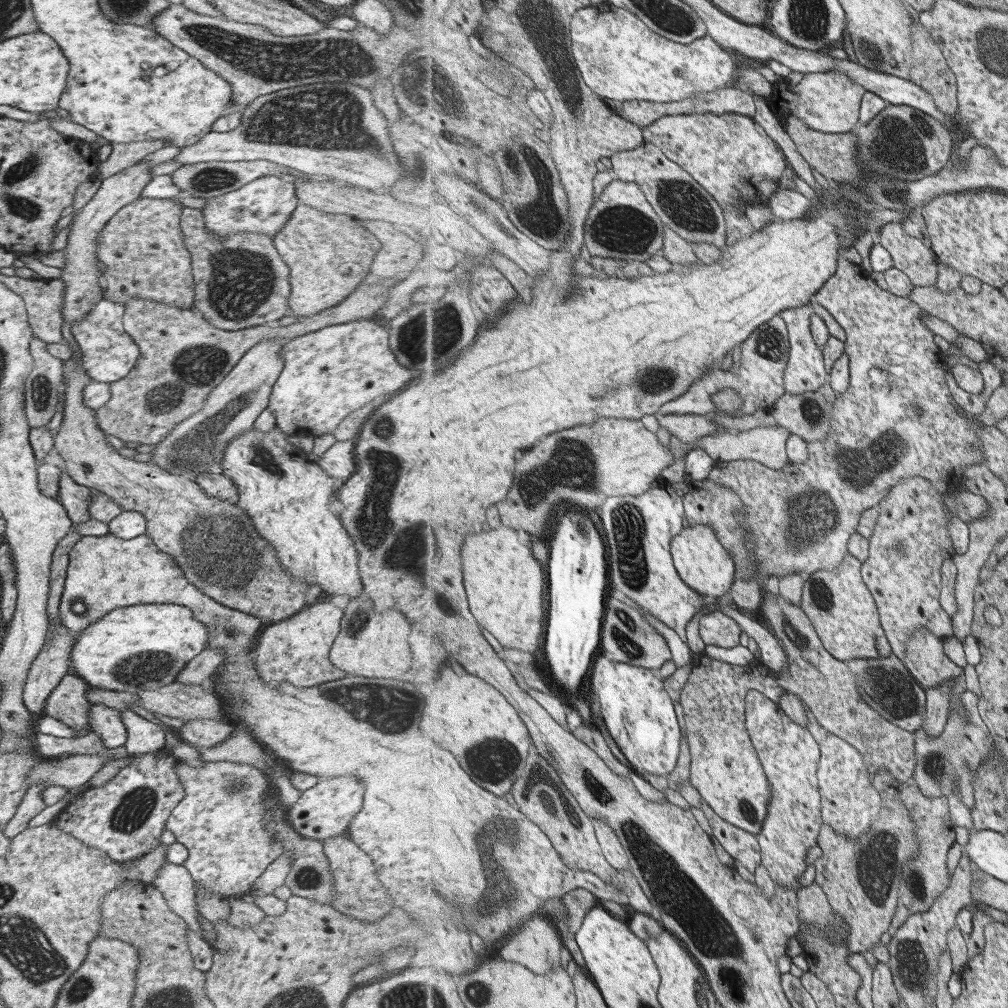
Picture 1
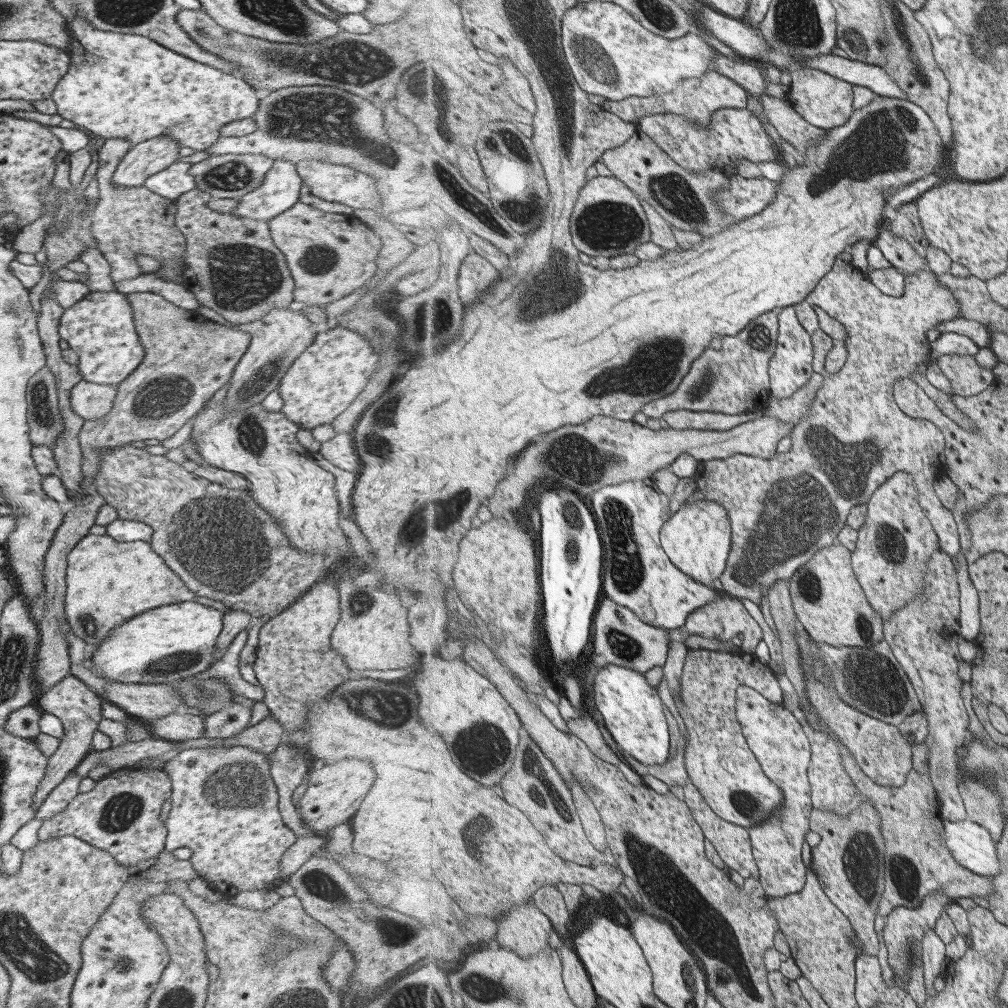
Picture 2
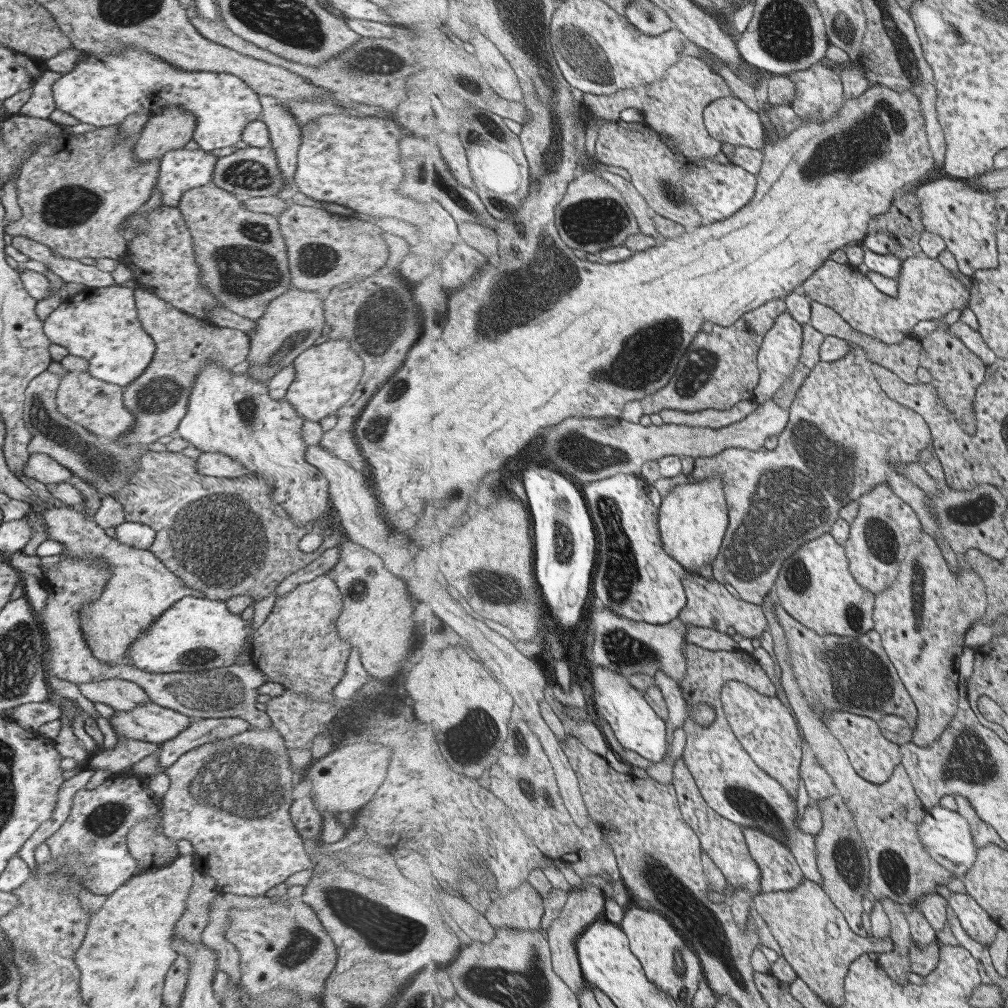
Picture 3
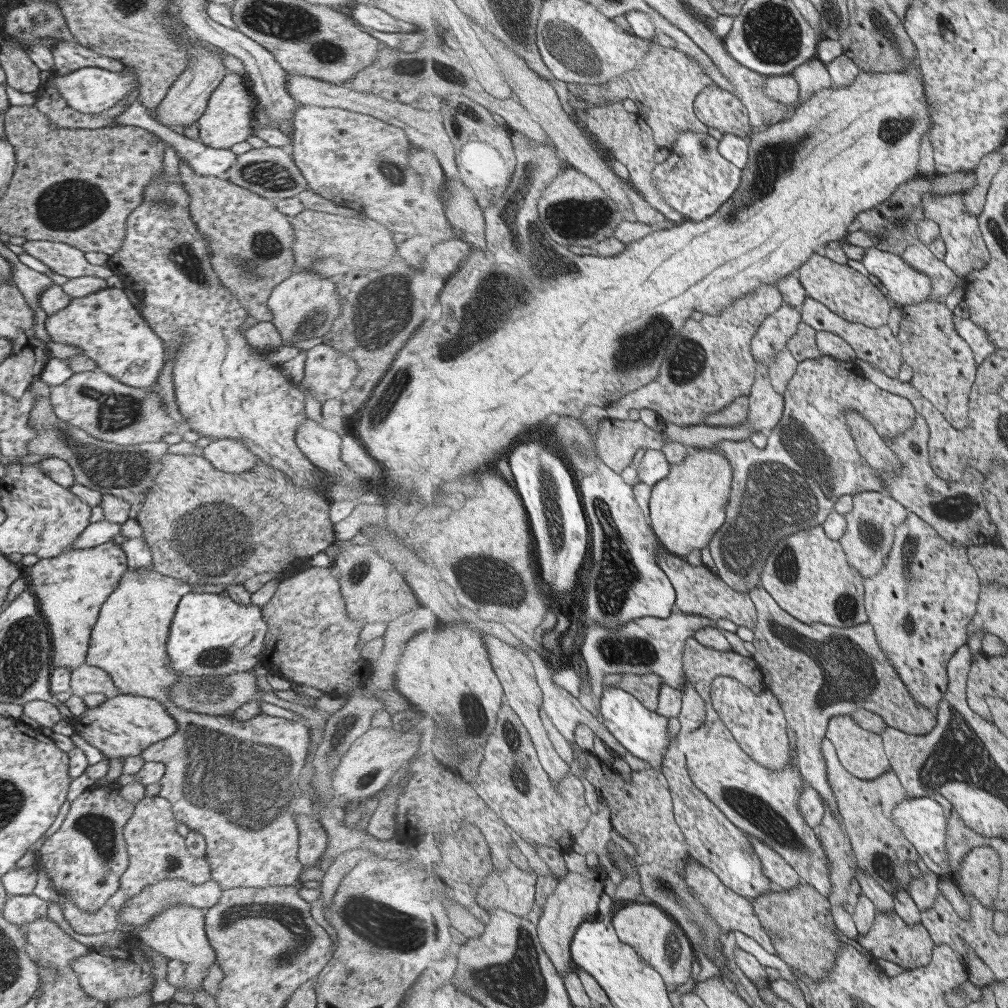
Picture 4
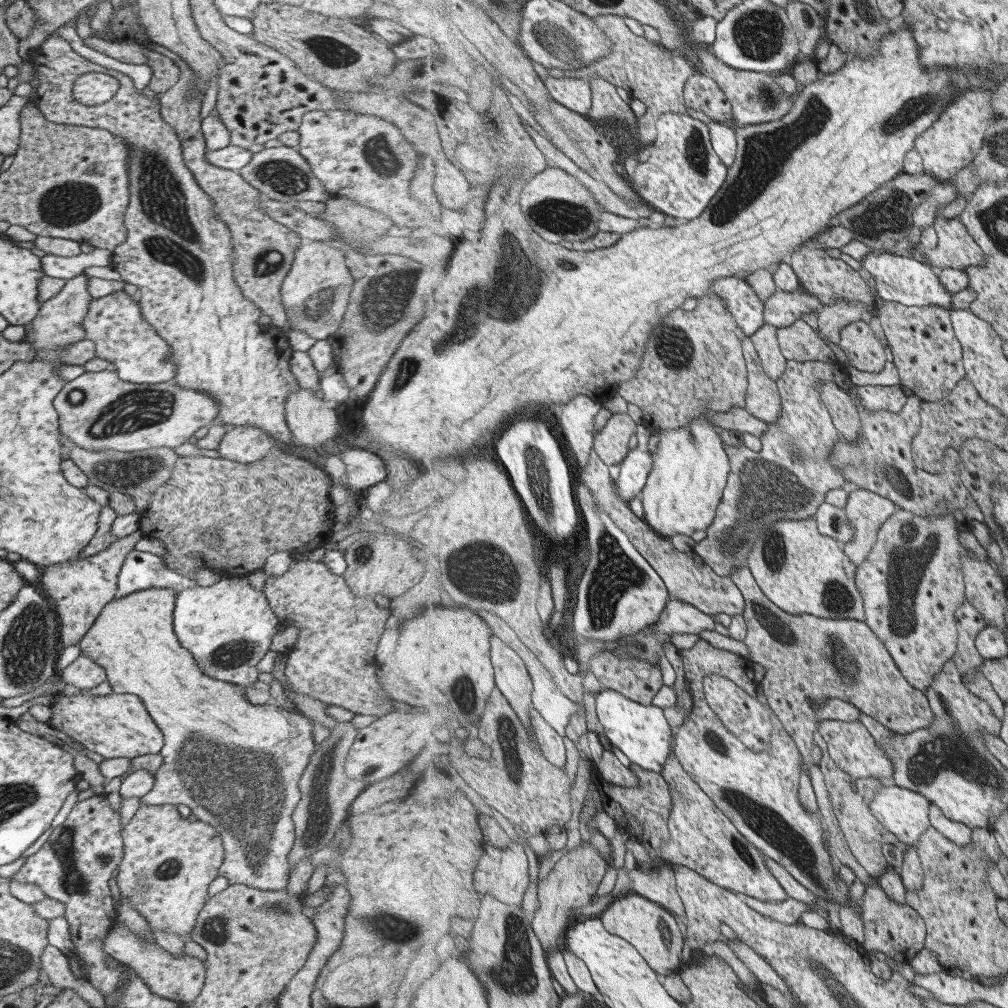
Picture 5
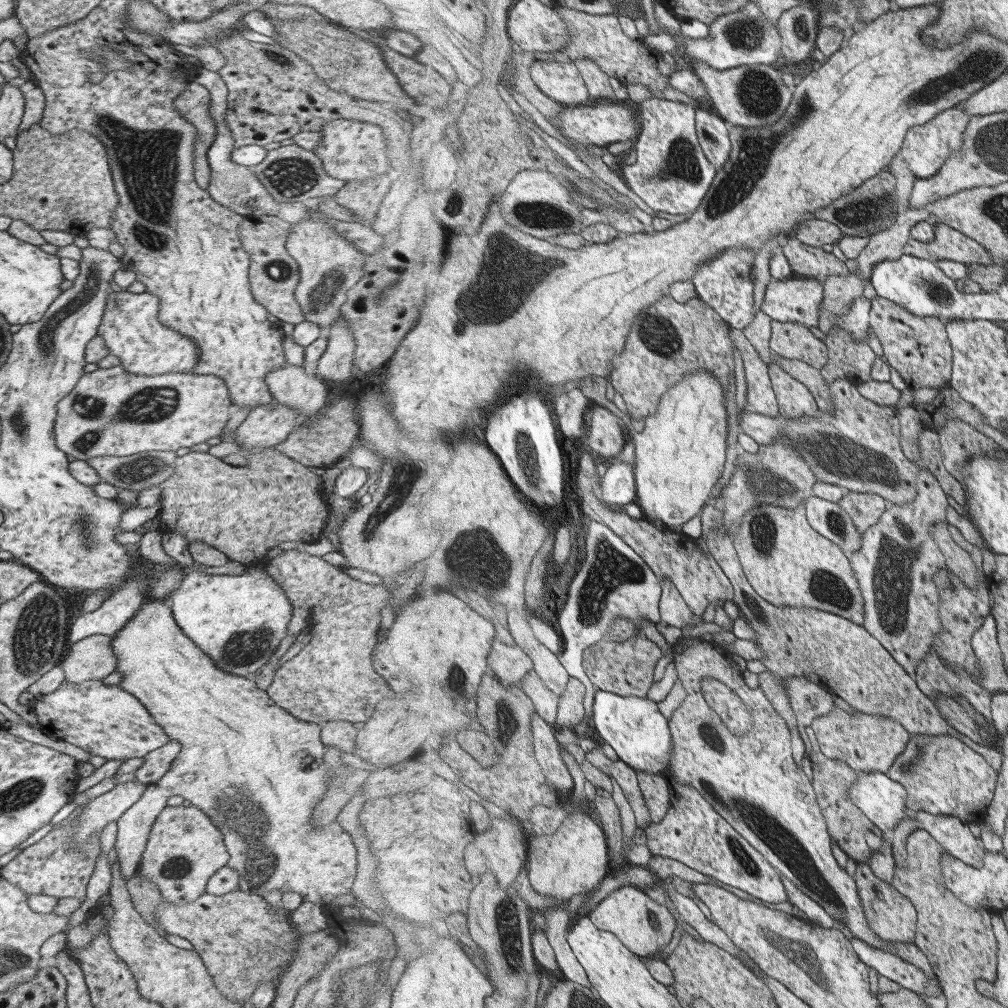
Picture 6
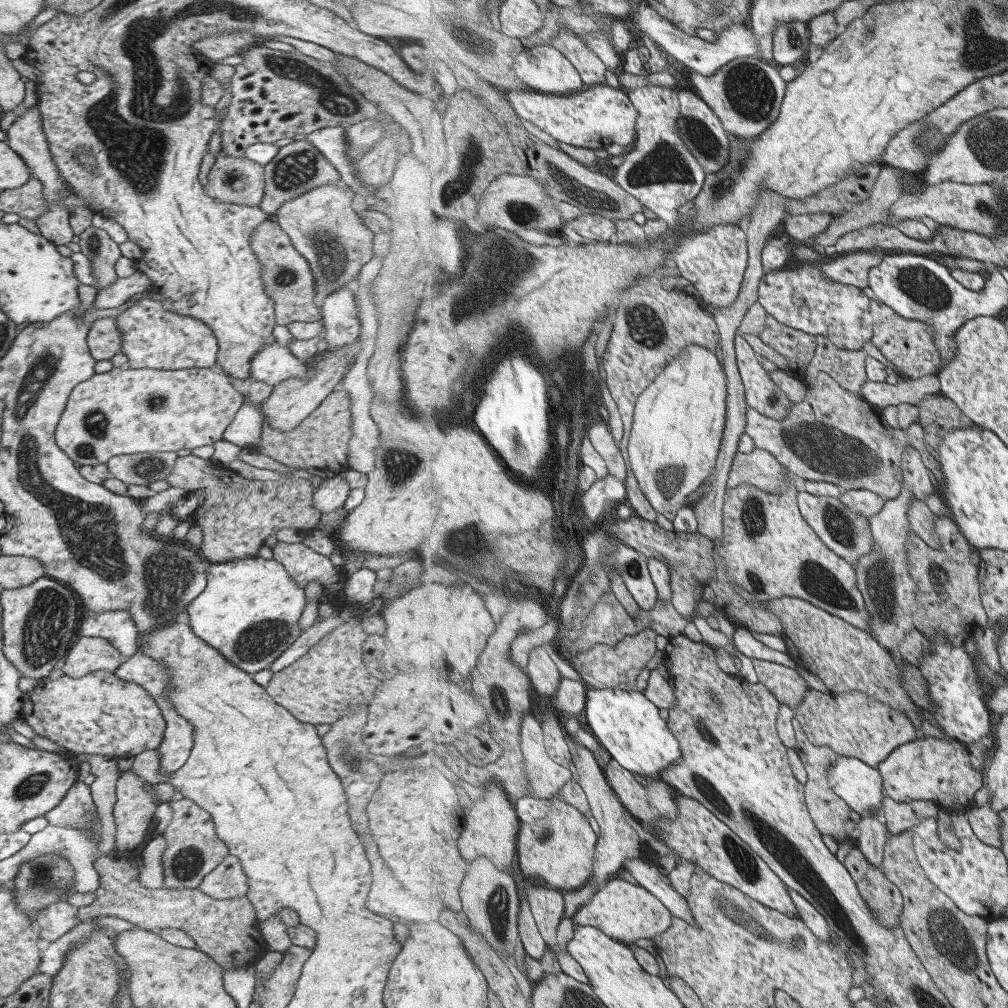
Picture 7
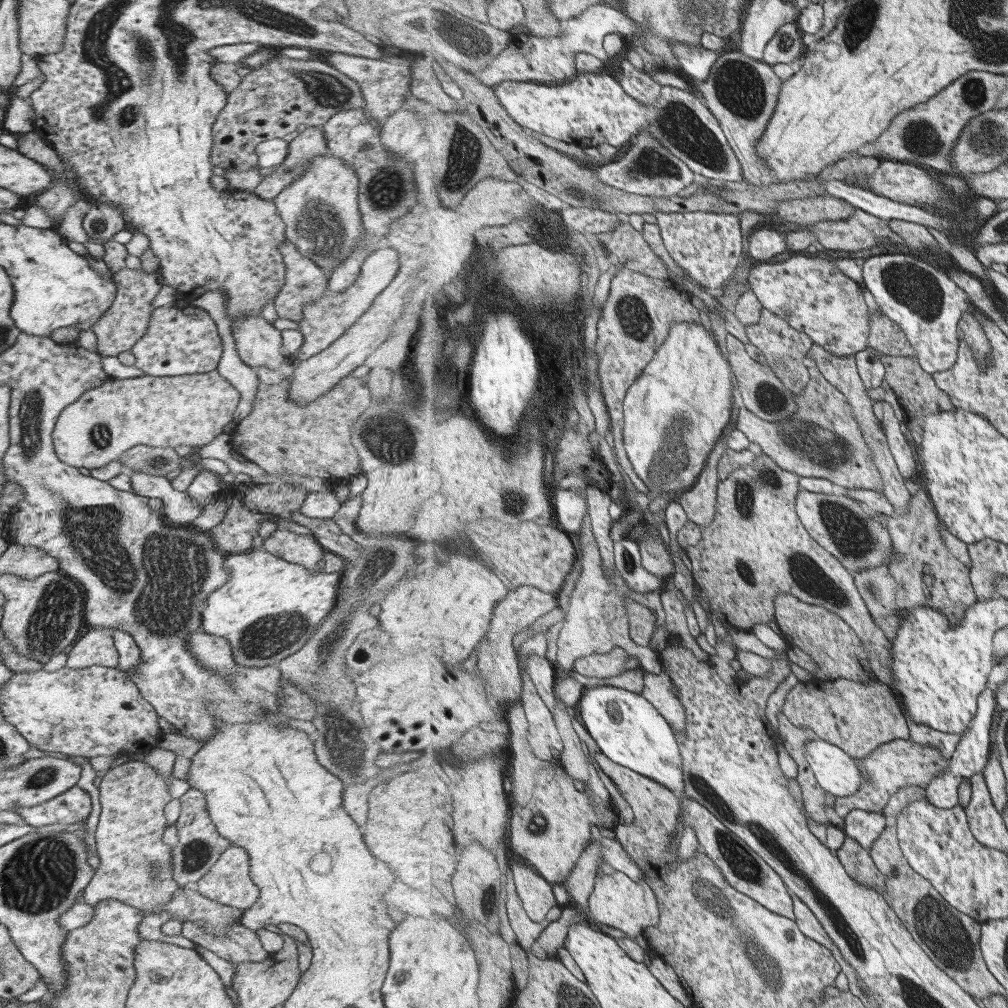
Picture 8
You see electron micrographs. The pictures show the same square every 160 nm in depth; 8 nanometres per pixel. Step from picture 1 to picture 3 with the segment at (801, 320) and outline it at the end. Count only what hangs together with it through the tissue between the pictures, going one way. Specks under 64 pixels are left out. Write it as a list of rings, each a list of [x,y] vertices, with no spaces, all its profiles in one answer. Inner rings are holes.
[[[789,313],[781,314],[765,335],[761,350],[758,354],[758,367],[760,368],[760,383],[755,389],[755,401],[765,404],[773,398],[789,376],[795,372],[796,366],[800,362],[803,350],[804,325],[795,320]]]

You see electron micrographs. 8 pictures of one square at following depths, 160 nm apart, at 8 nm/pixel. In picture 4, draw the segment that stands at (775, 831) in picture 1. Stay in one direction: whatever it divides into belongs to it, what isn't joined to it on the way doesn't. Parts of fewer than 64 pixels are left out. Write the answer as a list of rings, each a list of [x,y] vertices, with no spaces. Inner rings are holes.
[[[727,676],[718,677],[711,686],[714,713],[720,716],[720,720],[730,729],[737,742],[745,748],[745,752],[749,752],[749,755],[759,762],[769,762],[767,768],[771,770],[783,770],[790,764],[788,721],[780,701],[771,690],[760,695],[739,680]],[[749,835],[749,837],[753,848],[756,848],[756,853],[762,860],[764,872],[775,884],[785,890],[791,890],[804,882],[797,869],[788,860],[785,860],[780,852],[756,836]]]

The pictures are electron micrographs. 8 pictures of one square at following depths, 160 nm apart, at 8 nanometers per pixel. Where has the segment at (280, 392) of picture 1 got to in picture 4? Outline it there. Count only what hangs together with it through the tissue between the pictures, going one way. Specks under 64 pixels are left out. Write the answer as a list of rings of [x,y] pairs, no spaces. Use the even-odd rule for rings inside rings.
[[[325,341],[306,352],[303,376],[300,384],[322,405],[330,398],[339,399],[348,390],[357,376],[357,365]]]

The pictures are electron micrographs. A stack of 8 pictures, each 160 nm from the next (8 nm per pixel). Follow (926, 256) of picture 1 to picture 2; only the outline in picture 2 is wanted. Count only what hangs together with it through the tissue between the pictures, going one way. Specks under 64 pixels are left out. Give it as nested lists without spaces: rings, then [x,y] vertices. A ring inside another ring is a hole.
[[[884,226],[881,233],[874,240],[874,246],[881,249],[887,260],[896,269],[904,274],[916,274],[920,270],[929,268],[926,257],[923,258],[913,246],[911,242],[907,242],[905,238],[897,236],[895,232],[891,232],[890,228]]]

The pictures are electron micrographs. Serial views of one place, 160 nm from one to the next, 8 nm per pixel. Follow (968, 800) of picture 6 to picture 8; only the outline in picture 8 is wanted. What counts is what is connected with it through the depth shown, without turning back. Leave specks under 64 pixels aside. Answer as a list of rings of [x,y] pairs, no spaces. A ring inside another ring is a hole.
[[[897,739],[887,744],[882,744],[877,748],[873,754],[860,759],[865,769],[865,776],[868,778],[868,782],[863,780],[859,792],[855,792],[853,796],[833,796],[831,802],[836,814],[843,819],[856,808],[867,809],[871,812],[884,812],[886,804],[890,801],[893,795],[897,795],[901,788],[909,786],[919,786],[923,789],[927,789],[929,785],[932,785],[932,781],[937,779],[937,776],[941,775],[941,772],[945,772],[945,769],[950,765],[950,759],[944,757],[942,752],[935,748],[933,745],[927,745],[916,743],[913,740]]]

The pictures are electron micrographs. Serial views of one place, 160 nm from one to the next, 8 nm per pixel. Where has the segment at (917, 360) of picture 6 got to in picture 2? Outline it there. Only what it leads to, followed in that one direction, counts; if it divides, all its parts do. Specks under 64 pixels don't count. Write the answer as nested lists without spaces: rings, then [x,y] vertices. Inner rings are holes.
[[[943,353],[935,358],[941,370],[949,377],[954,392],[961,396],[975,396],[985,392],[996,376],[993,370],[979,366],[974,356]]]

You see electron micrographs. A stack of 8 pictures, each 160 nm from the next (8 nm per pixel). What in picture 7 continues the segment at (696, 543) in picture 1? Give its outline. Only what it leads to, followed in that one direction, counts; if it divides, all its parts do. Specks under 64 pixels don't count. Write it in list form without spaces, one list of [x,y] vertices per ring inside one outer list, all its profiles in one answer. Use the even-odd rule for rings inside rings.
[[[700,344],[688,346],[670,362],[669,368],[660,373],[658,379],[638,398],[627,461],[653,508],[672,521],[677,512],[689,504],[689,496],[693,496],[693,492],[701,492],[717,470],[717,457],[721,454],[729,412],[729,379],[725,363],[721,364],[713,350]]]

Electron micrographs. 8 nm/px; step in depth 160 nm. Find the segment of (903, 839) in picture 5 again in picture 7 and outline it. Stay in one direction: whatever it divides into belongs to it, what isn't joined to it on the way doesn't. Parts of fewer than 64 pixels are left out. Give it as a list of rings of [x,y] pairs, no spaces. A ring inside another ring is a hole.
[[[835,755],[828,768],[833,791],[860,816],[876,816],[883,808],[884,780],[881,771],[853,756]]]

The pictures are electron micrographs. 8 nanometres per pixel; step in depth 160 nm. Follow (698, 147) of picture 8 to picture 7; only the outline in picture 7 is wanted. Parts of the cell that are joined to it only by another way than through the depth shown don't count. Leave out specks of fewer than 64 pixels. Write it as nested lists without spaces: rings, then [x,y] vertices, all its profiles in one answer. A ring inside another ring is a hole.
[[[605,83],[584,86],[583,92],[569,95],[540,91],[509,91],[505,94],[518,116],[548,132],[560,142],[583,148],[603,148],[617,143],[627,146],[636,141],[638,110],[631,96],[622,87],[613,88]],[[678,90],[682,106],[679,117],[678,131],[685,141],[687,148],[697,157],[705,172],[719,173],[731,158],[731,135],[724,127],[720,116],[697,93]]]

